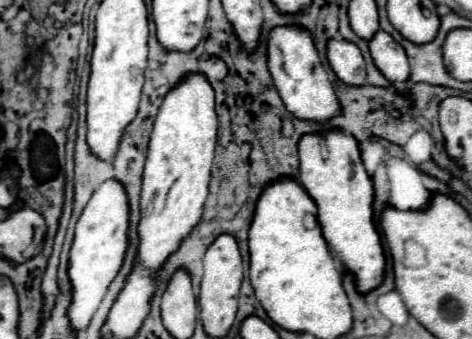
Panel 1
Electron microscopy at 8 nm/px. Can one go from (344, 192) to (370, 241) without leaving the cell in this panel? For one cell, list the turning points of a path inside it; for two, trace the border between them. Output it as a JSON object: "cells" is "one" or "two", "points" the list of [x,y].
{"cells":"one","points":[[352,218]]}

